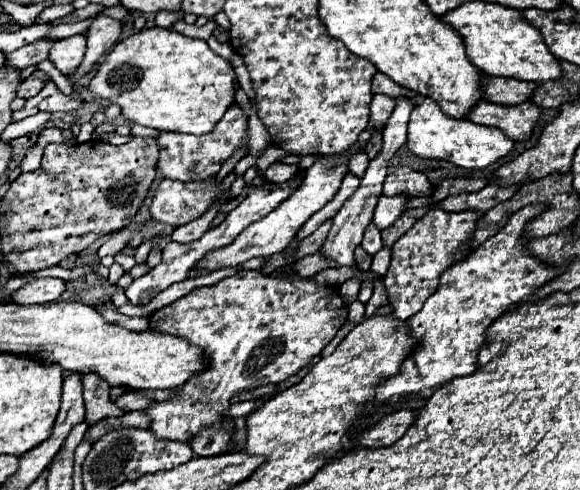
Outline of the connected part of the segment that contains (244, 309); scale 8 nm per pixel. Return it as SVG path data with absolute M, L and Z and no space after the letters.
M244 271L232 277L226 277L214 285L192 289L188 295L178 301L154 311L148 317L150 329L168 333L180 339L186 339L190 345L196 345L206 353L206 367L190 377L180 389L170 389L172 397L166 401L150 401L144 413L150 417L150 431L164 441L180 441L190 443L196 433L208 429L212 425L220 425L226 419L226 411L230 409L230 399L236 393L252 391L256 387L268 383L282 383L290 375L294 375L300 367L308 365L312 357L320 355L320 351L332 341L336 331L346 323L348 305L342 301L338 287L316 285L312 279L280 279L262 275L260 271Z

